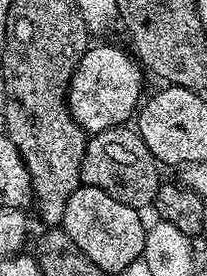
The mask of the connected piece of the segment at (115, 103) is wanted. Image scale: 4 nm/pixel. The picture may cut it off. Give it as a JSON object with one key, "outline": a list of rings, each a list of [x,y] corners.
{"outline":[[[91,45],[72,76],[66,103],[70,105],[76,124],[80,124],[87,135],[99,134],[113,126],[127,125],[143,101],[144,70],[136,61],[135,55],[129,49],[126,50],[121,50],[118,46]]]}

